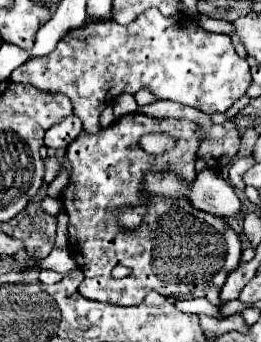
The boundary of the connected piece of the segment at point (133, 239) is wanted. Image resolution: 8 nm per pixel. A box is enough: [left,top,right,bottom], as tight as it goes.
[63,113,241,307]

